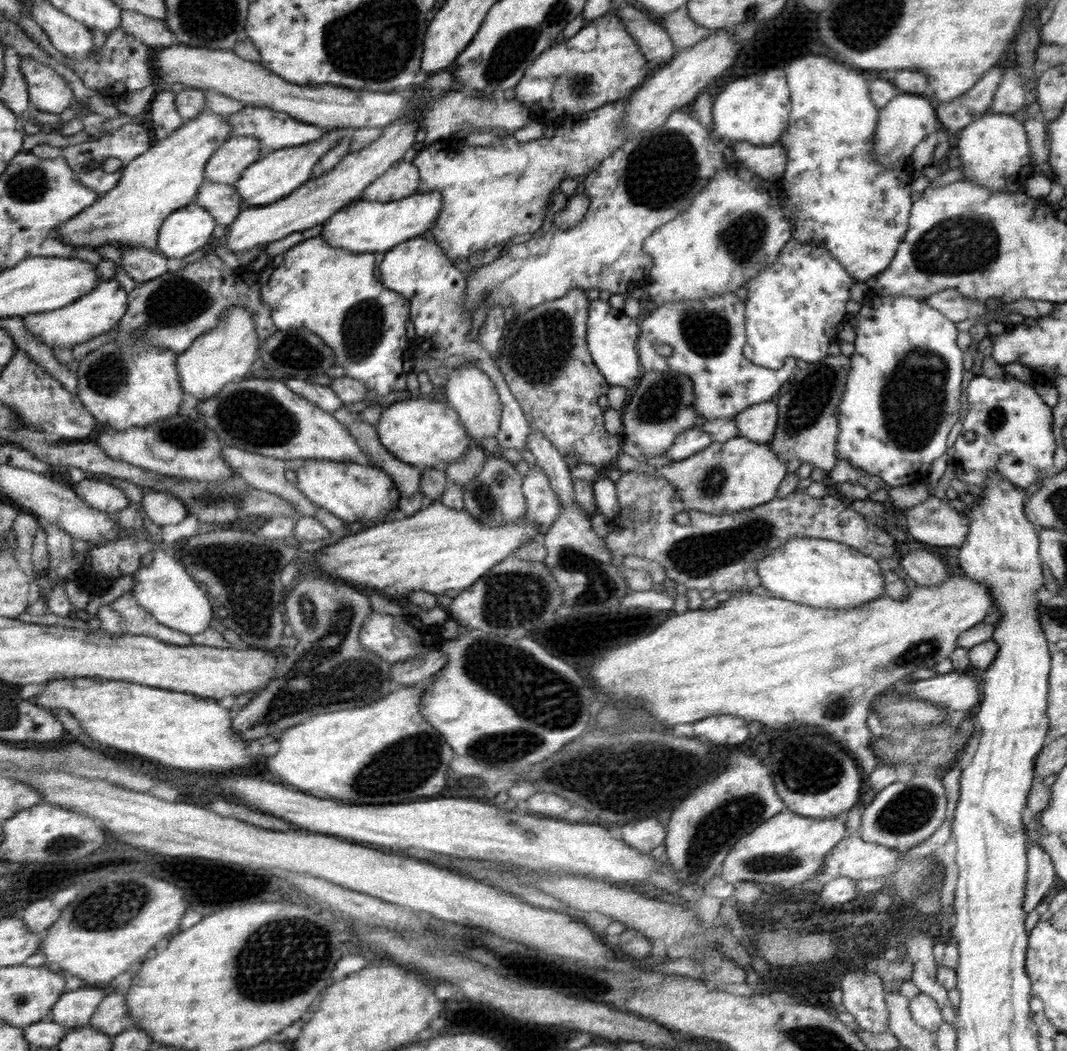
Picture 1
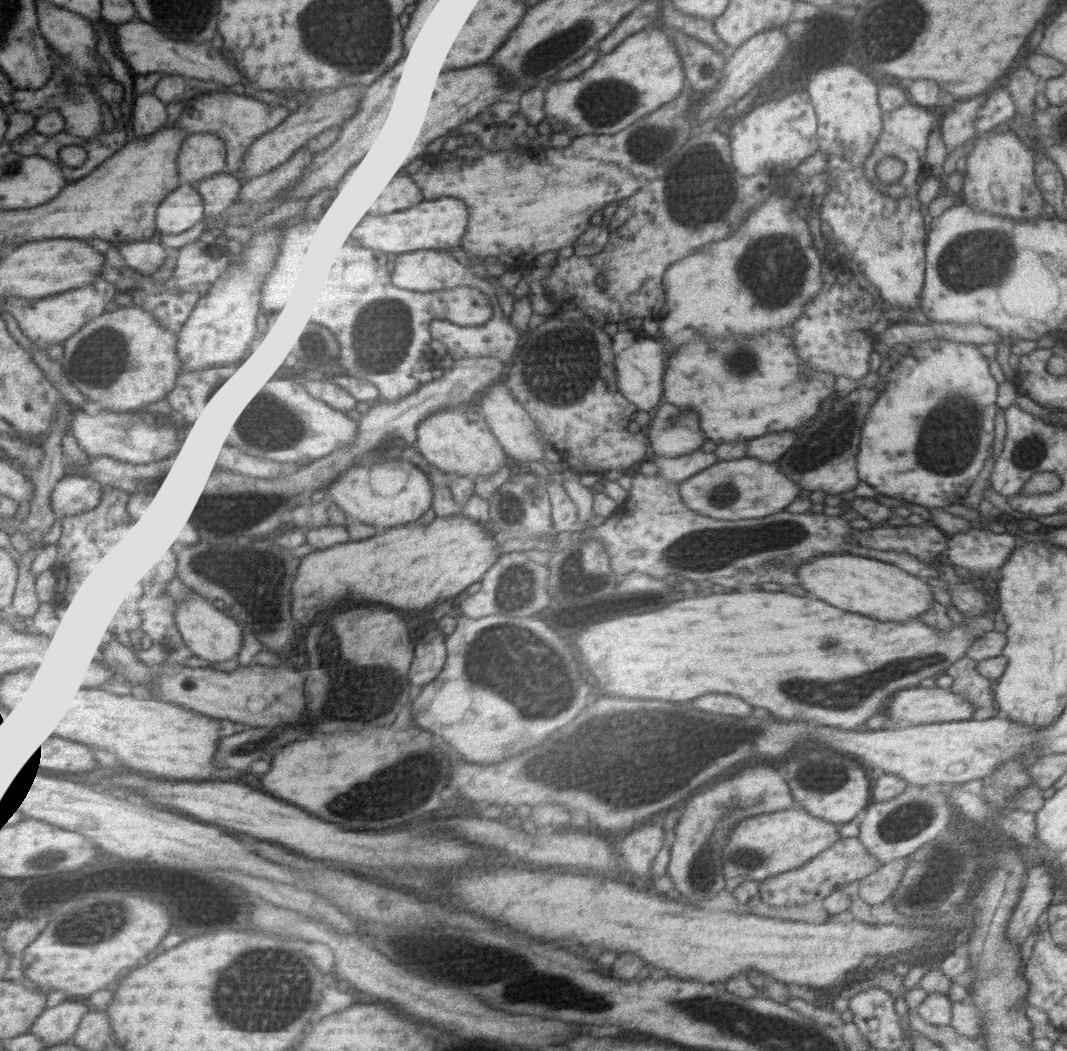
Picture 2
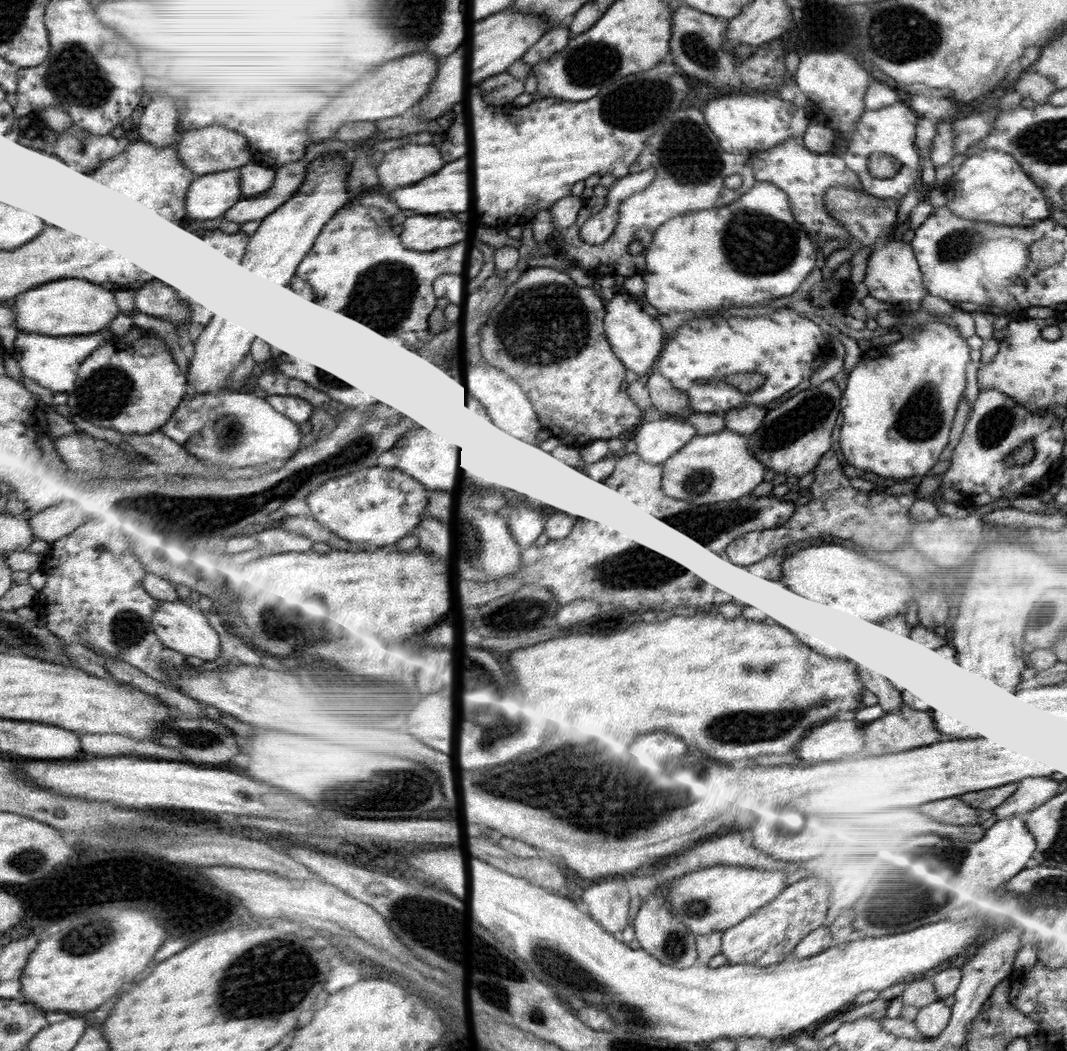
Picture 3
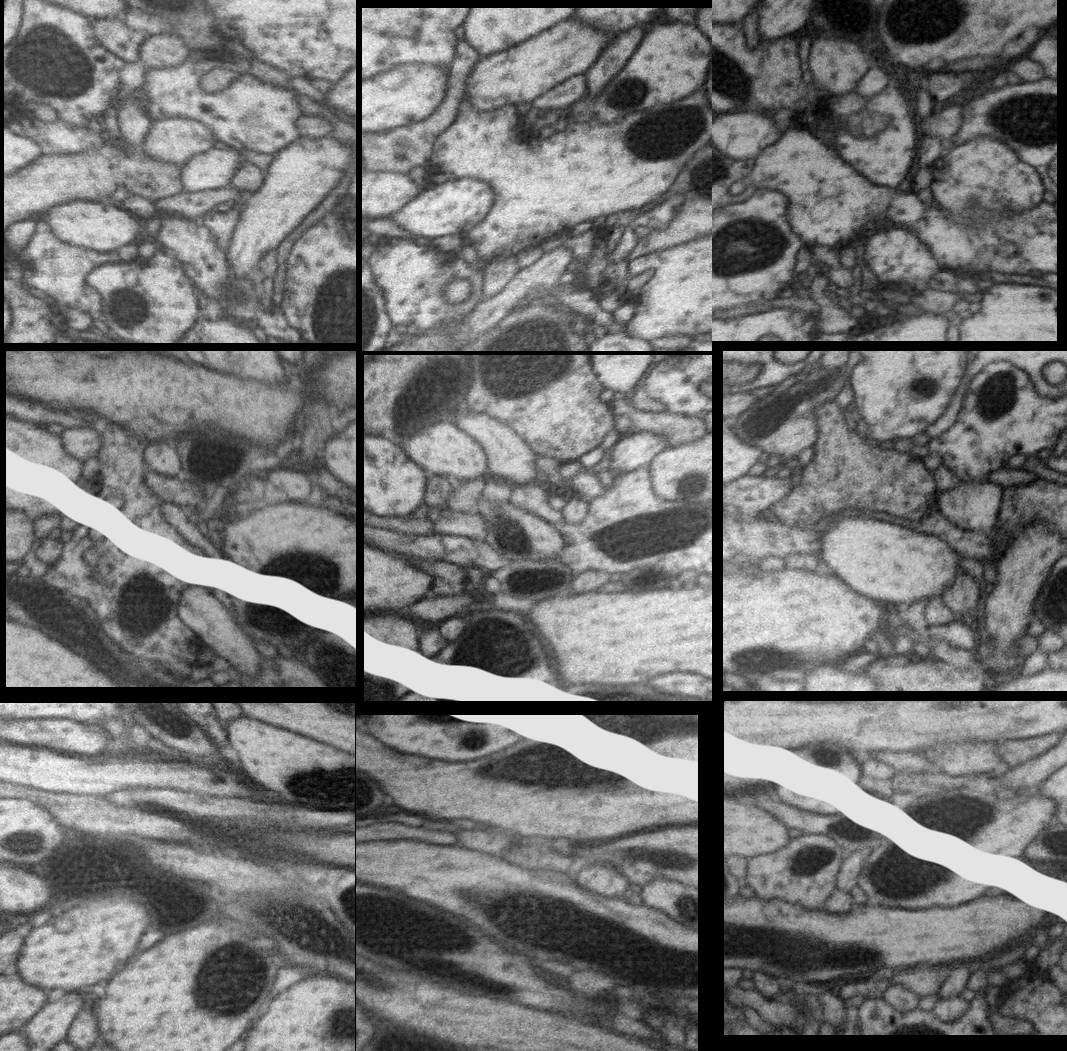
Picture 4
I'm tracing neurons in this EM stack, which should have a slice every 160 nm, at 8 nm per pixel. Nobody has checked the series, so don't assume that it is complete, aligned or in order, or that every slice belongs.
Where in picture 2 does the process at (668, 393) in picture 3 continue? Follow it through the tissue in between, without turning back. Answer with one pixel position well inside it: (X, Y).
(673, 433)

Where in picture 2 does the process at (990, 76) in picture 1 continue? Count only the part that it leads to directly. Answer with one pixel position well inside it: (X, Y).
(959, 125)

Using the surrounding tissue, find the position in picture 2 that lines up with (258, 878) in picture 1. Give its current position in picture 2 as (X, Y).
(257, 900)

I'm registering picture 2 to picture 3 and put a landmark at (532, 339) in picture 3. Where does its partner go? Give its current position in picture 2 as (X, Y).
(547, 386)

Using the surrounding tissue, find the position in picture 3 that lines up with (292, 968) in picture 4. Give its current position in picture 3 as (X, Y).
(327, 974)

